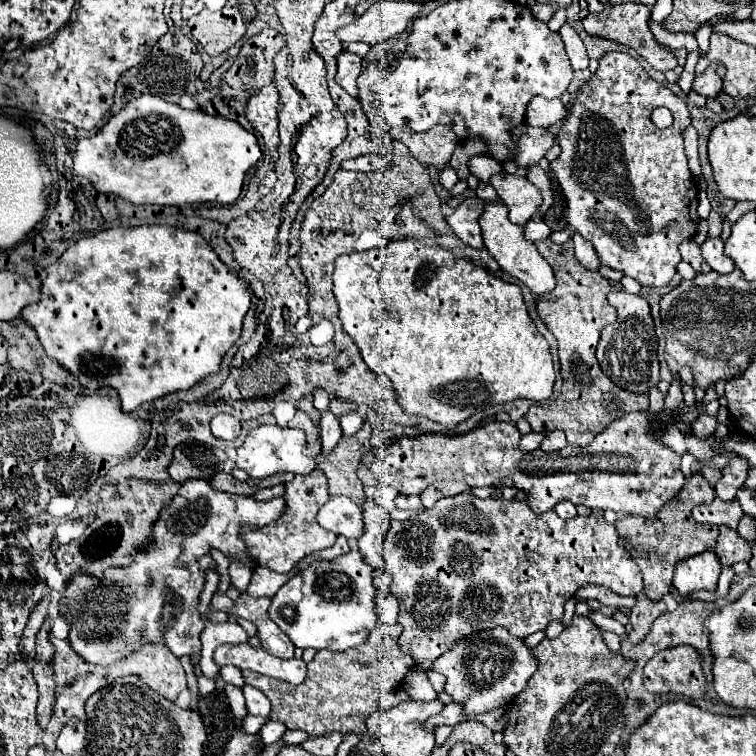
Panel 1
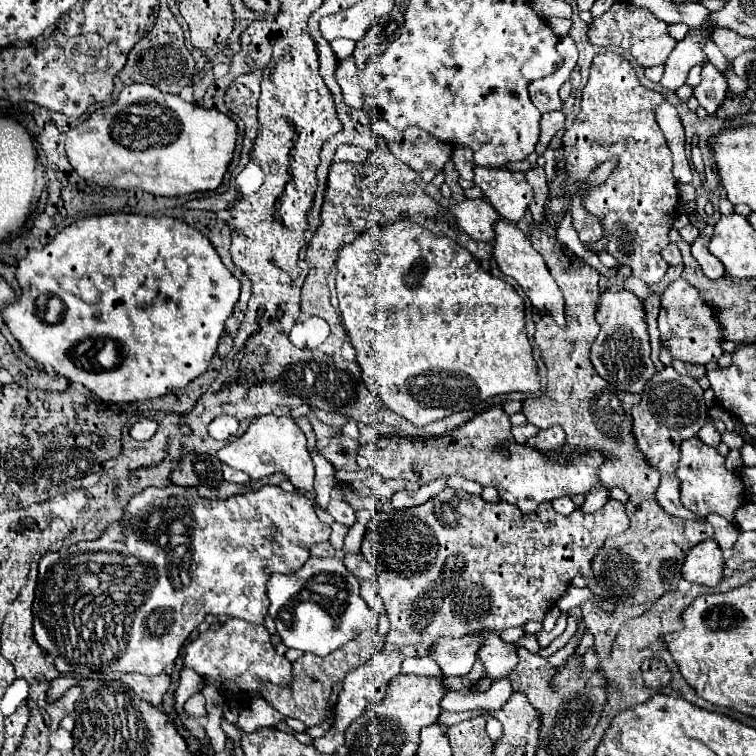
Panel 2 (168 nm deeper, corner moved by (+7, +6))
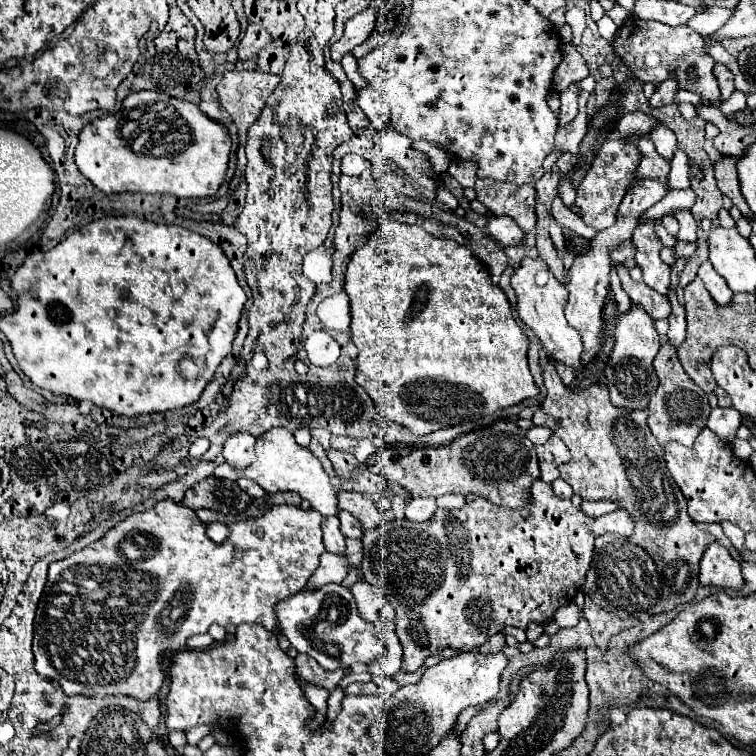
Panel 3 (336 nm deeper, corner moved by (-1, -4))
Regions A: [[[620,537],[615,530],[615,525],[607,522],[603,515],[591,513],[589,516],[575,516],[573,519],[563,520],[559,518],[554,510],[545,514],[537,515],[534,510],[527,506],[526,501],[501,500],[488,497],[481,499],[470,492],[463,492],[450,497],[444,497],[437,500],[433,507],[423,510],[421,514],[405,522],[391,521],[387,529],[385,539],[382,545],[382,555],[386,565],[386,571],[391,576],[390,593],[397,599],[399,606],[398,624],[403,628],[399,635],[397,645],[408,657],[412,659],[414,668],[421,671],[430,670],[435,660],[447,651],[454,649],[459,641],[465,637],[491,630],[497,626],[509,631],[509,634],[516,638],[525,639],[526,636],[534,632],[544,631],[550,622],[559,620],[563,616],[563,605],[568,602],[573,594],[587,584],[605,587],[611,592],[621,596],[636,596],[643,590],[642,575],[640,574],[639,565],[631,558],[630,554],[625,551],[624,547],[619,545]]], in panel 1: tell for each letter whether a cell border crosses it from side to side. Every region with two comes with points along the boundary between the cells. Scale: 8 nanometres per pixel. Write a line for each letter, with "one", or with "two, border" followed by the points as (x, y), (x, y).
A: one

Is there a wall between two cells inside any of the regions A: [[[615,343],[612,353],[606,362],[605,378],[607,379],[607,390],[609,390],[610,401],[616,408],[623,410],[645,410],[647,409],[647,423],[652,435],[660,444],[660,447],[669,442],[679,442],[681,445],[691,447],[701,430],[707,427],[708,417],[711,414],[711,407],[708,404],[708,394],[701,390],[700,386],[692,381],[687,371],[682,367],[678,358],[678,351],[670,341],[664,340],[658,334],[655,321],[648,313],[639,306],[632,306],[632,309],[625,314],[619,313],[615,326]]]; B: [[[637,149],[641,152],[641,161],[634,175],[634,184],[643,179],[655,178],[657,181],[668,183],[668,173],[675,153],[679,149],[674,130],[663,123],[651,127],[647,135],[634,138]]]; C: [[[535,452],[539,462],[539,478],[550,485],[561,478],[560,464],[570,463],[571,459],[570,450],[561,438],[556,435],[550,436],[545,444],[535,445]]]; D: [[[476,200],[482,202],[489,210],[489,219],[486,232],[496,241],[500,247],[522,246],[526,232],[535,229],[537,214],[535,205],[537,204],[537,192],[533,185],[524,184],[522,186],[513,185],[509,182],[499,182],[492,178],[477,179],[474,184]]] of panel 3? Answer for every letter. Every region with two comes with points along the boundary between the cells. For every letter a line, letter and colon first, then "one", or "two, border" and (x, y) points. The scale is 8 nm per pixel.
A: two, border (664, 340), (653, 360), (658, 384), (649, 399), (647, 408)
B: two, border (647, 135), (652, 146), (671, 163)
C: one
D: two, border (490, 215), (507, 215), (525, 233)

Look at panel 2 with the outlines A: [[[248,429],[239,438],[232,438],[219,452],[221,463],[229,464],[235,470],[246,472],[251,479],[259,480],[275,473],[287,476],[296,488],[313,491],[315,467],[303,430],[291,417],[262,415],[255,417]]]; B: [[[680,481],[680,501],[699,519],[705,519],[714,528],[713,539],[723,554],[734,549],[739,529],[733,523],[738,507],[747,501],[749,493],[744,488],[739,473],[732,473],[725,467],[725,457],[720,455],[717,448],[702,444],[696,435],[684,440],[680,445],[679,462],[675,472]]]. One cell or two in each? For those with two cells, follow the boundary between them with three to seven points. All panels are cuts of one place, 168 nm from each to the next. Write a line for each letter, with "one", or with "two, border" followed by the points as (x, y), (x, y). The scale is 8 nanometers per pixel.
A: one
B: two, border (705, 519), (711, 513), (718, 513), (732, 522)

